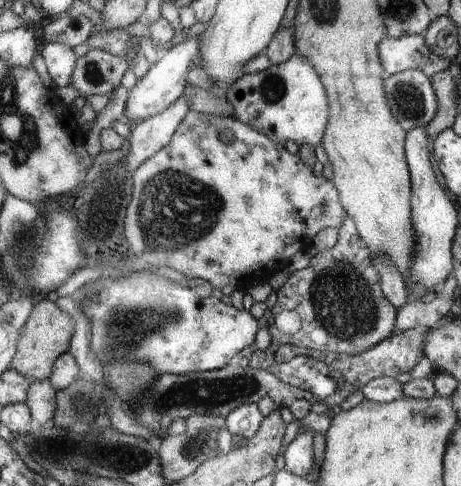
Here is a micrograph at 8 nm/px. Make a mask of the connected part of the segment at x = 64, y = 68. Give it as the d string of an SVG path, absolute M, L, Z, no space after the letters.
M50 42L41 46L40 50L52 81L58 87L70 85L77 60L73 48L60 42Z

